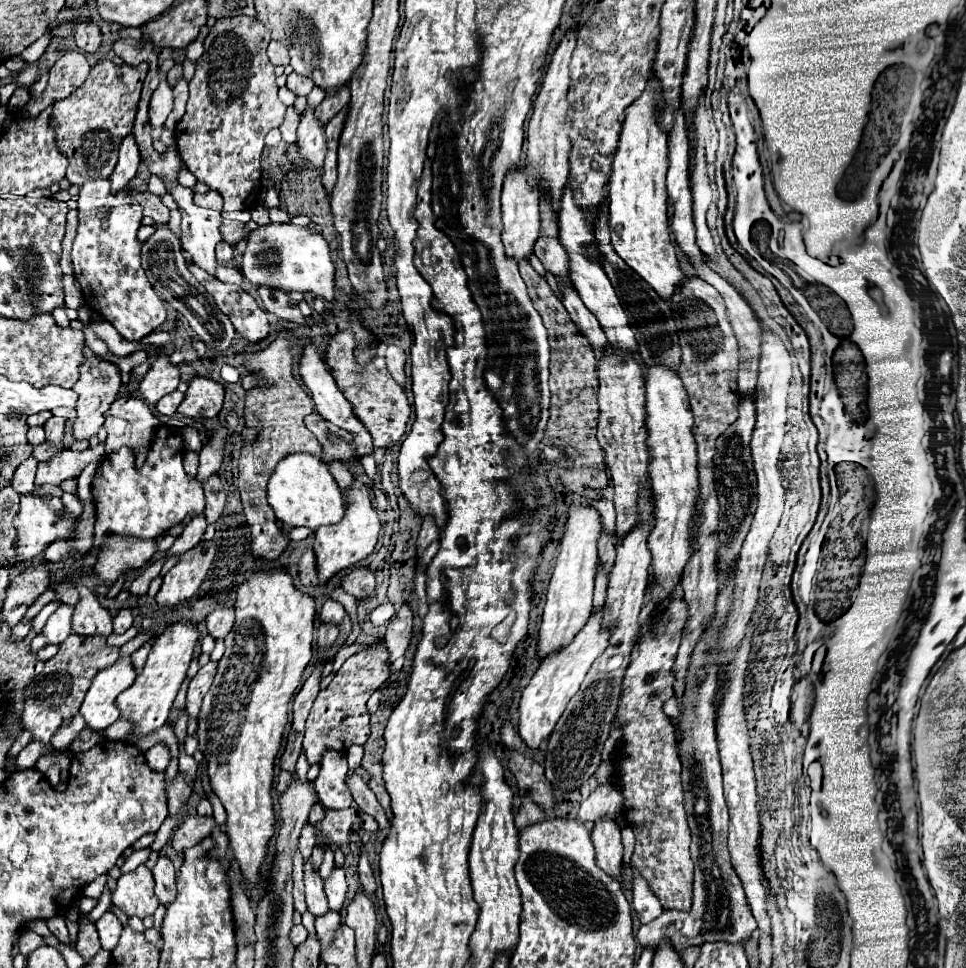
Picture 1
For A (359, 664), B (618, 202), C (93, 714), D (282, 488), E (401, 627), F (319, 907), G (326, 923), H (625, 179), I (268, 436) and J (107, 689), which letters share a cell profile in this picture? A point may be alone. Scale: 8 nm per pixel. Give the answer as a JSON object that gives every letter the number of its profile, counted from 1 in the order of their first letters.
{"A":1,"B":2,"C":3,"D":4,"E":5,"F":6,"G":7,"H":2,"I":8,"J":3}

